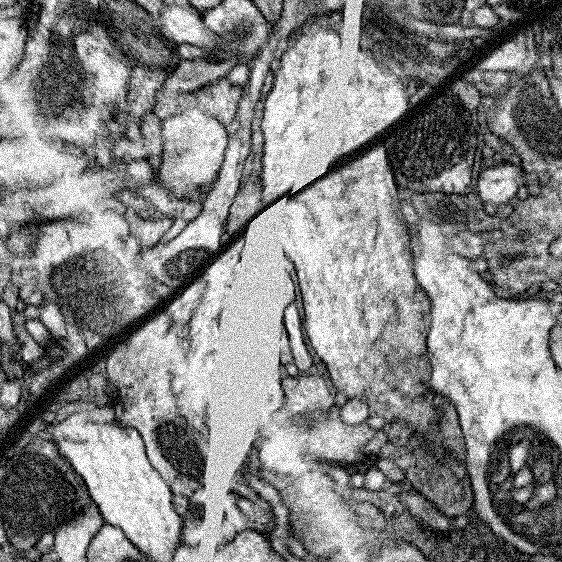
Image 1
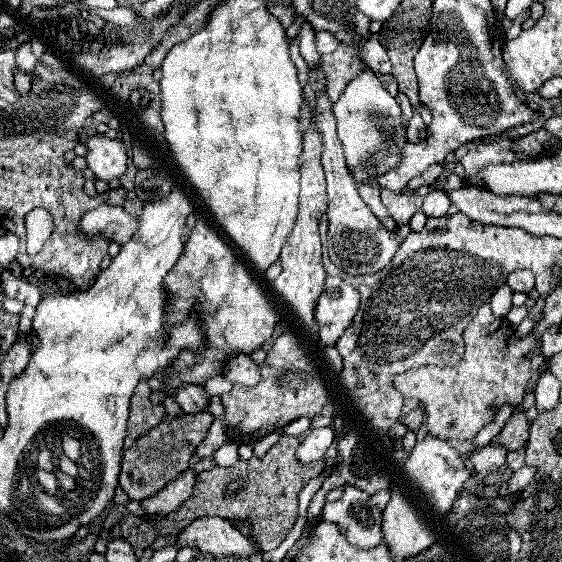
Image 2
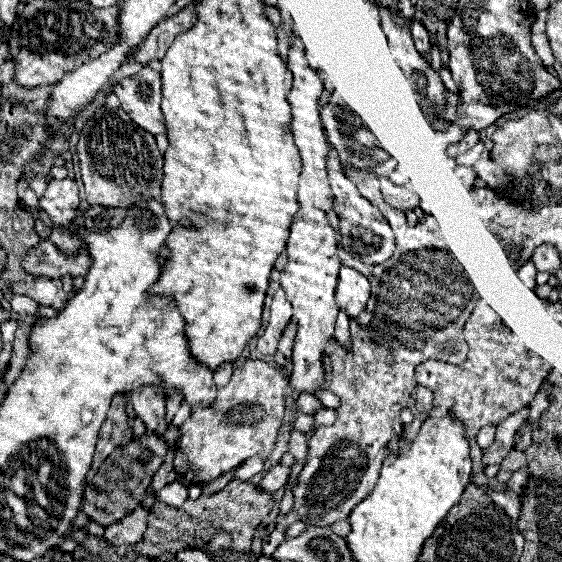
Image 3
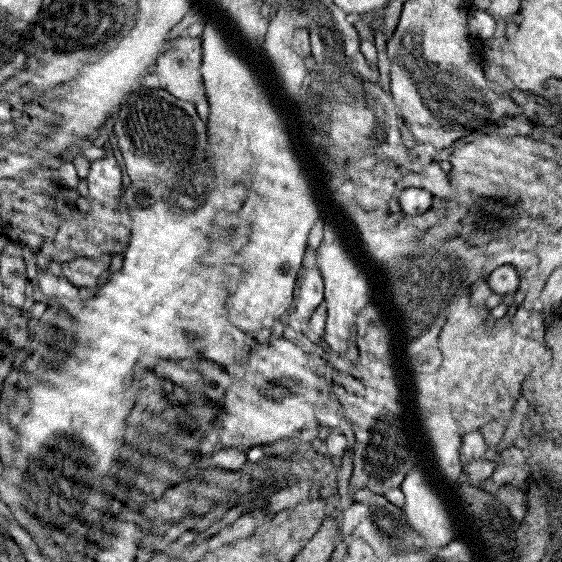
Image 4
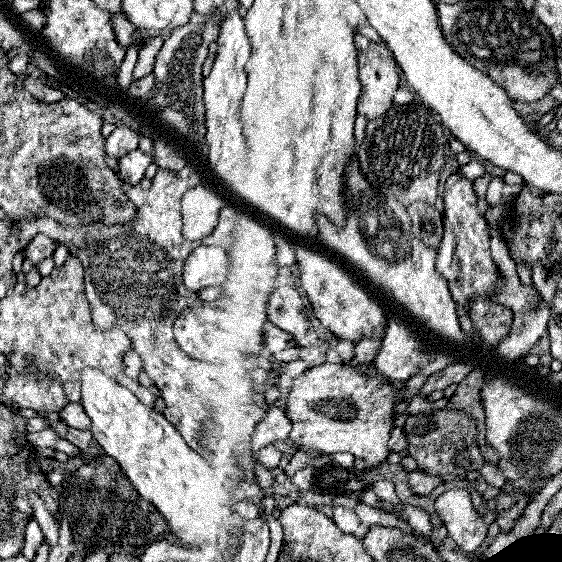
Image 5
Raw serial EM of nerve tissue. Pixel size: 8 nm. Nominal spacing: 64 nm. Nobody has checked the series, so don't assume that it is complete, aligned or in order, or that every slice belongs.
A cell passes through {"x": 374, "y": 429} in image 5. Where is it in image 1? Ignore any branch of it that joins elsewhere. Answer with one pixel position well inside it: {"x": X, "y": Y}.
{"x": 310, "y": 424}

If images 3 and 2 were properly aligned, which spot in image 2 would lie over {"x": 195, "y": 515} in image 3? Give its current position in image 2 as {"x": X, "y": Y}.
{"x": 245, "y": 476}

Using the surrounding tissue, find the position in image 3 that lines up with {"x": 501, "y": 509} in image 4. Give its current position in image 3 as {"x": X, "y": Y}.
{"x": 499, "y": 516}

